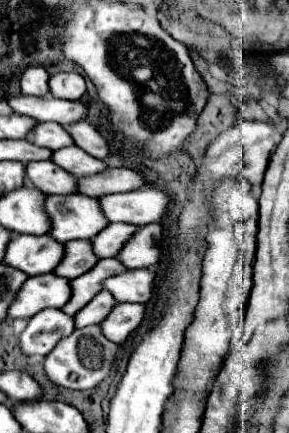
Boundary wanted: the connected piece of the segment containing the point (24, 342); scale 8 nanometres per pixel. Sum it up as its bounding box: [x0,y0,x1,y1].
[19,309,73,355]

